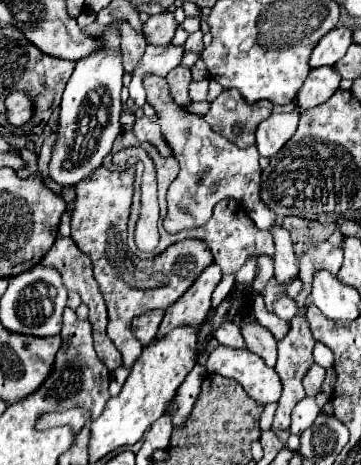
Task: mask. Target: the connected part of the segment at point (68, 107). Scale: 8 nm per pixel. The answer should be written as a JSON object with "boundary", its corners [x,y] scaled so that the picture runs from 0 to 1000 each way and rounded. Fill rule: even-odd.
{"boundary":[[[346,41],[313,45],[291,58],[280,71],[274,105],[252,118],[213,131],[213,144],[175,196],[169,217],[169,243],[163,243],[163,295],[147,312],[147,338],[136,351],[136,376],[163,398],[213,398],[224,385],[235,385],[258,363],[269,363],[291,333],[307,325],[313,299],[324,286],[335,286],[330,269],[330,239],[335,239],[335,166],[341,166],[341,131],[335,131],[335,67],[330,58],[346,49]],[[197,351],[197,363],[180,363],[175,355]]]}

